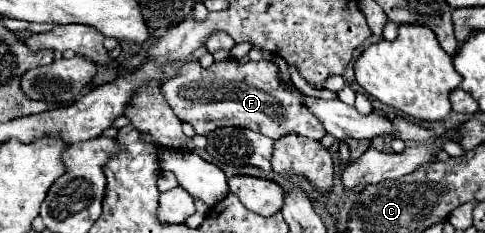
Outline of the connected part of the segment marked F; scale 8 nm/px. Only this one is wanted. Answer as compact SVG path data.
M227 59L213 63L209 69L203 69L199 61L191 61L189 69L183 67L177 77L161 85L161 93L173 113L181 121L191 123L199 135L209 135L213 129L227 125L253 129L271 139L299 133L319 141L325 135L319 119L301 105L297 89L285 87L277 67L269 61L247 61L239 65L235 59Z

